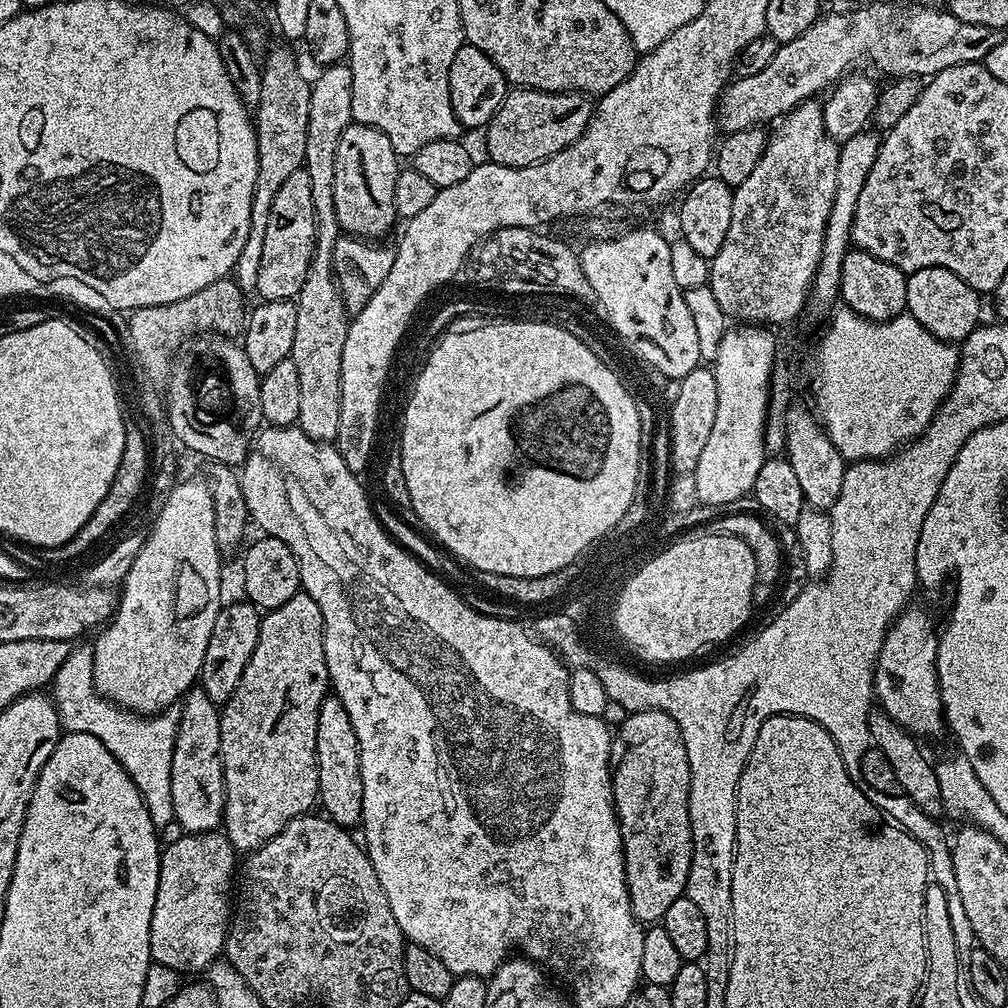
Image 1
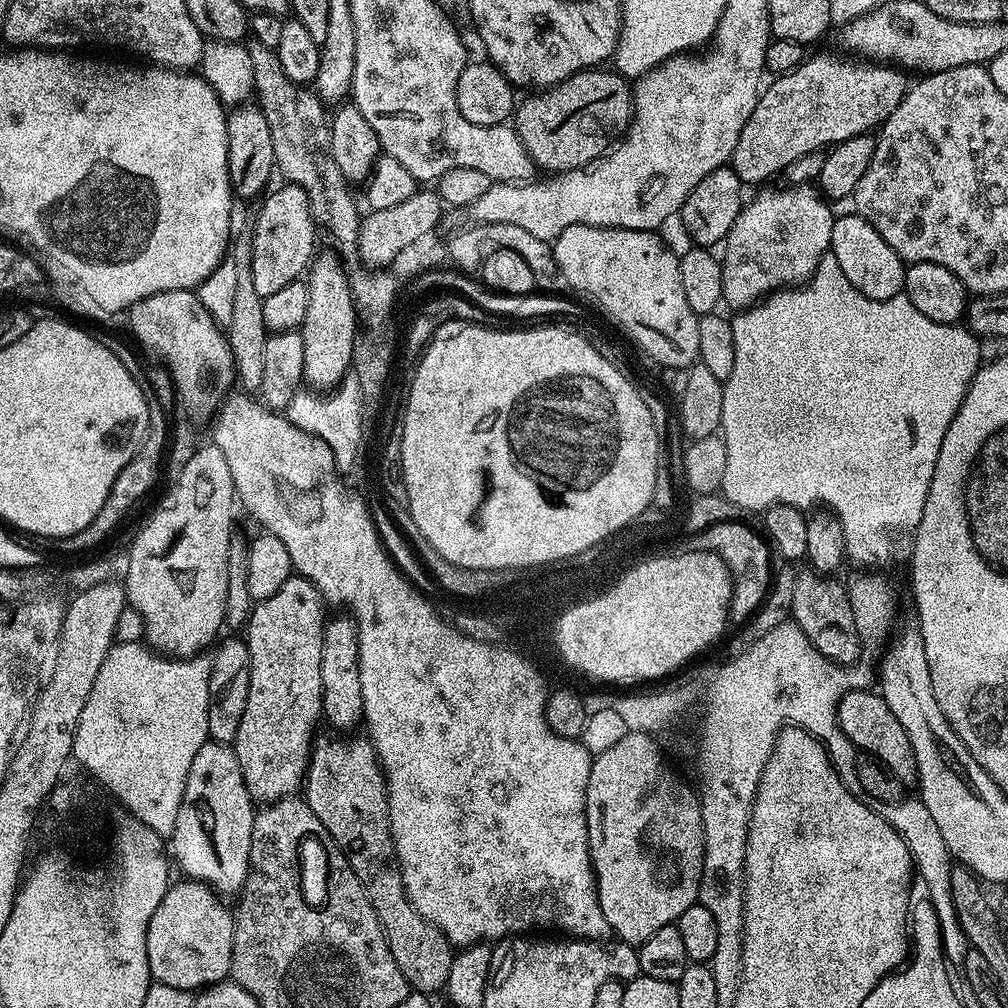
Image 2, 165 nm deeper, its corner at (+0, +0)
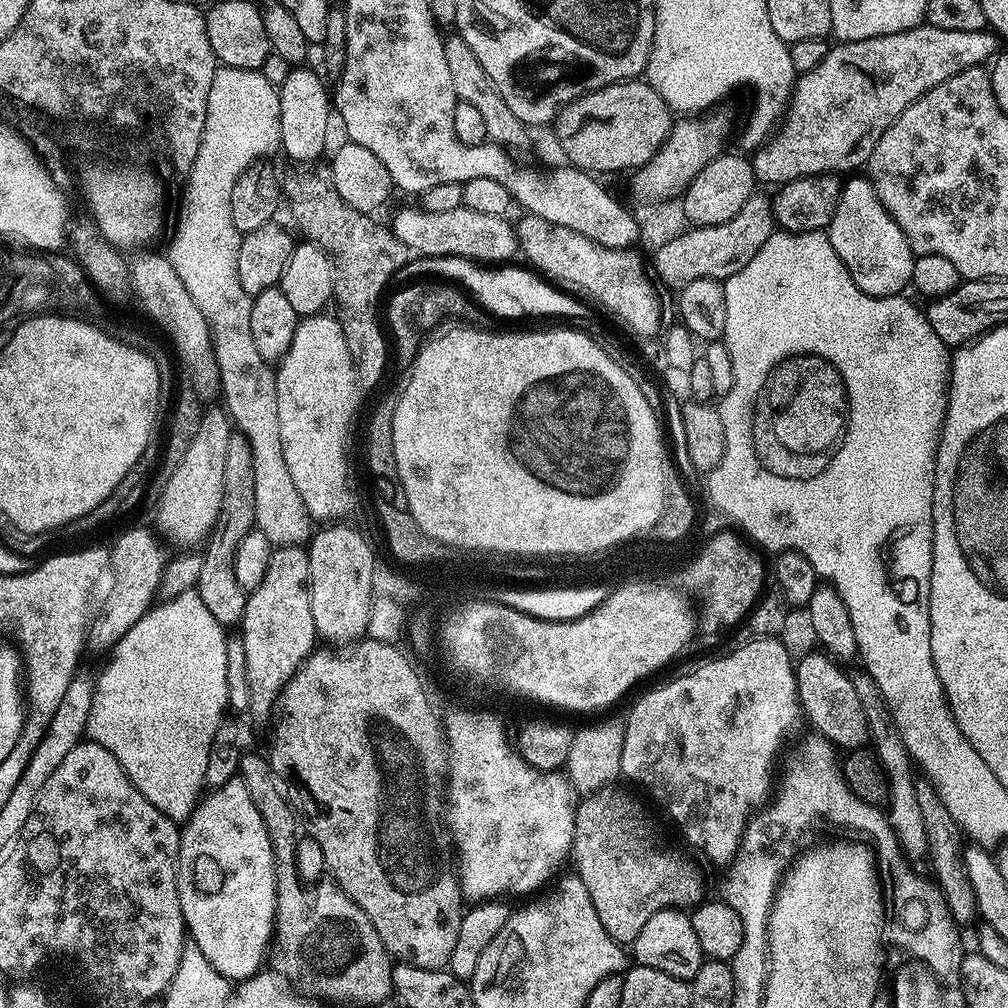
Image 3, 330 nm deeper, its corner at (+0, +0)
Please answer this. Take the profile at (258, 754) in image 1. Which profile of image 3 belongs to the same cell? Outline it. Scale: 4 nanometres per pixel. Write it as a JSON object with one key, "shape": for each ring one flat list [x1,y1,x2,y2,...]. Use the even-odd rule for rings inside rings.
{"shape":[[307,547,276,548,270,558,270,566,266,566,266,578,262,578,256,589,248,593,244,619,238,628,244,631,242,639,246,646,246,682,250,686,247,711,252,712,253,721,273,715,292,675,304,665,317,647,318,637,310,606,312,594,308,586,309,574]]}

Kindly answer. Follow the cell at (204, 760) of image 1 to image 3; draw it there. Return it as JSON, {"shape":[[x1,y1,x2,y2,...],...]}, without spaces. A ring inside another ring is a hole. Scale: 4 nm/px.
{"shape":[[243,779,228,780,222,787,211,789,196,805,192,817,183,821,176,885,187,935,206,954,210,966,229,982,248,980,261,971,276,922,276,867,270,834]]}

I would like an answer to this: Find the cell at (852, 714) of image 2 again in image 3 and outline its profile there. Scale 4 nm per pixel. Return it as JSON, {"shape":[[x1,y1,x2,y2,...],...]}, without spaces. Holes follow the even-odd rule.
{"shape":[[816,652,801,660,799,657,795,665,796,690,803,715,808,715,809,722,816,727,813,729,837,749,863,749,869,743,868,723,866,713,862,711,862,702,858,702,858,693,852,685,852,677,839,668,841,665,833,657]]}

